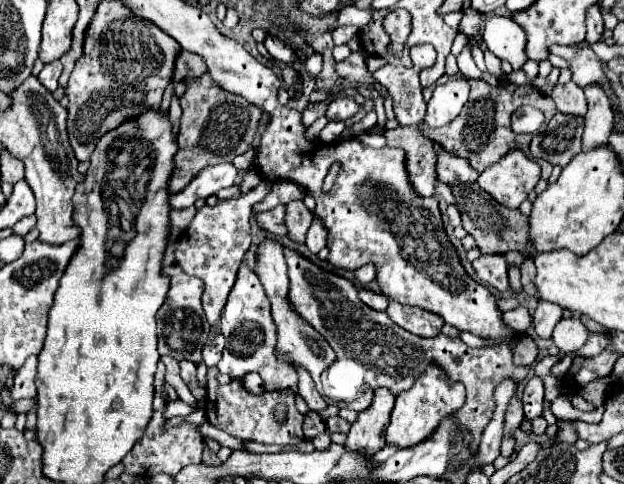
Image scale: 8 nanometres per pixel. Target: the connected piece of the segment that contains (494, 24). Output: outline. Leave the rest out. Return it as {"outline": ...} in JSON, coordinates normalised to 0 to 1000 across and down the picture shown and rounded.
{"outline":[[[817,33],[782,37],[772,74],[792,116],[798,116],[801,124],[814,124],[824,140],[837,140],[837,132],[843,128],[843,74]]]}

